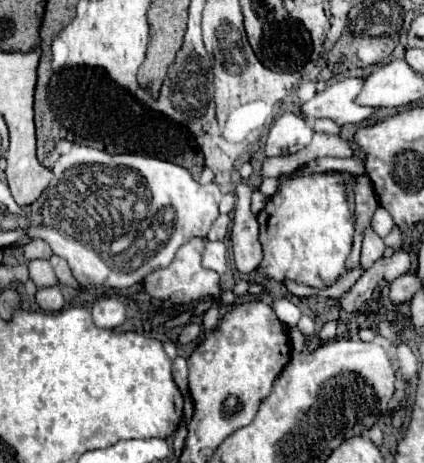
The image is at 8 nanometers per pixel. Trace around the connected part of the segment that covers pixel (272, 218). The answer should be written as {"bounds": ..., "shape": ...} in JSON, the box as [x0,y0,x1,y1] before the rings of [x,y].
{"bounds":[257,171,355,289],"shape":[[[321,171],[311,175],[281,175],[277,193],[267,201],[263,211],[257,215],[259,221],[259,243],[263,249],[263,259],[257,267],[261,275],[275,281],[295,281],[315,289],[333,285],[341,275],[345,275],[345,263],[349,259],[355,235],[355,221],[347,201],[347,183],[351,175],[345,171]]]}

